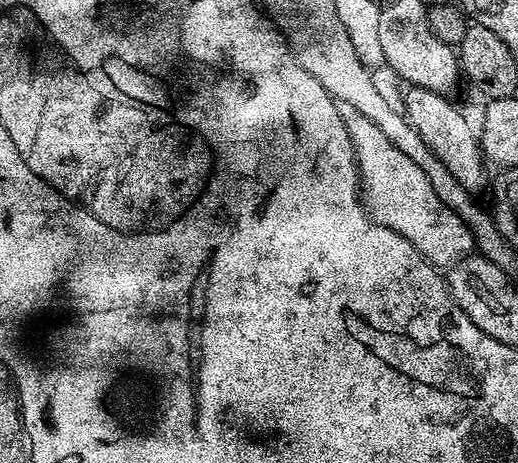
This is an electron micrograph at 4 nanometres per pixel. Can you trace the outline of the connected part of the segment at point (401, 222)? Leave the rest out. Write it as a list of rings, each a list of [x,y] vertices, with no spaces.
[[[338,100],[337,109],[355,150],[357,172],[361,175],[361,203],[373,223],[387,226],[395,230],[395,234],[403,234],[403,238],[407,238],[407,242],[411,242],[411,246],[415,246],[415,250],[419,250],[419,254],[438,270],[448,269],[470,255],[475,248],[471,230],[467,230],[459,214],[439,202],[439,194],[435,194],[435,186],[431,186],[427,174],[423,174],[399,146],[393,145],[371,118],[359,114],[355,106]]]

